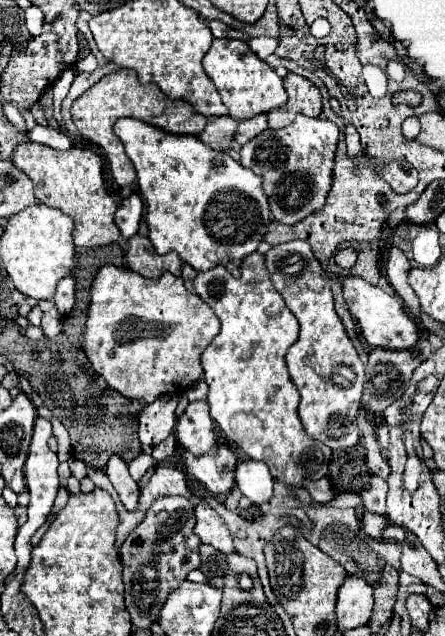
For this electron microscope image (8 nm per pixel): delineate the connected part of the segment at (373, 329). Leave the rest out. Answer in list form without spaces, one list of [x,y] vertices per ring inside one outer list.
[[[347,275],[341,281],[343,285],[343,297],[345,303],[351,311],[351,315],[355,317],[361,335],[365,337],[365,341],[371,347],[385,347],[385,349],[407,349],[411,345],[417,343],[419,339],[419,329],[417,323],[405,313],[403,309],[403,301],[397,295],[389,295],[385,293],[381,287],[367,283],[363,277],[359,275]]]

